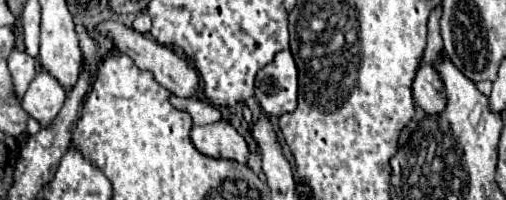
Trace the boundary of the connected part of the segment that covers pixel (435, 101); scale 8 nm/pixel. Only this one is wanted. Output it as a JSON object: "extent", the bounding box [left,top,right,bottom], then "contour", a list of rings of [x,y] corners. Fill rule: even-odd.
{"extent":[413,63,447,115],"contour":[[[421,63],[417,77],[413,81],[413,99],[415,105],[419,105],[429,115],[441,113],[447,105],[447,97],[439,73],[425,63]]]}

